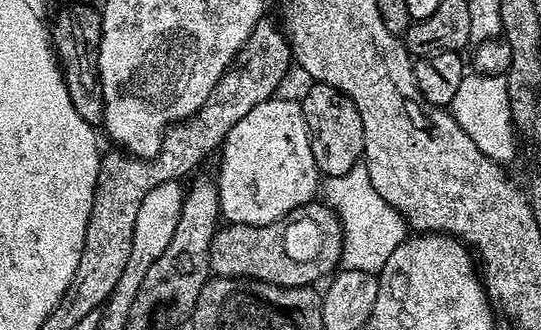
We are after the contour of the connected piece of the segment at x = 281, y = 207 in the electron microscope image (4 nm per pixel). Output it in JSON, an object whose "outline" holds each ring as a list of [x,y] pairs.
{"outline":[[[271,98],[260,102],[260,106],[252,106],[252,110],[228,130],[222,143],[216,183],[221,219],[227,224],[268,226],[311,203],[317,192],[319,195],[320,173],[316,158],[312,158],[304,110],[297,99],[278,99]]]}

